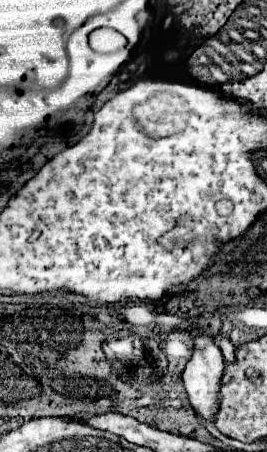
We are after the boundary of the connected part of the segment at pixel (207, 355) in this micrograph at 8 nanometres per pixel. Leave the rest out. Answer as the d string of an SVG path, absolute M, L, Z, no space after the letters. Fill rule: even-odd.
M197 336L195 340L195 350L191 360L185 366L183 372L183 384L189 396L189 406L193 408L195 416L205 420L205 422L215 422L215 414L219 412L219 390L221 390L221 376L223 376L223 356L219 346L215 344L215 340L211 336Z

